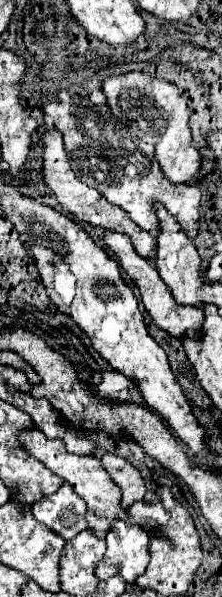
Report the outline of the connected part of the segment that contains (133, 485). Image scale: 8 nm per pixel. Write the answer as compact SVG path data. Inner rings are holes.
M105 453L101 457L101 461L103 461L105 471L111 475L111 479L117 483L117 487L123 493L121 495L121 509L127 509L133 501L141 501L147 487L145 487L145 481L141 479L139 471L123 457L117 457L111 453Z

